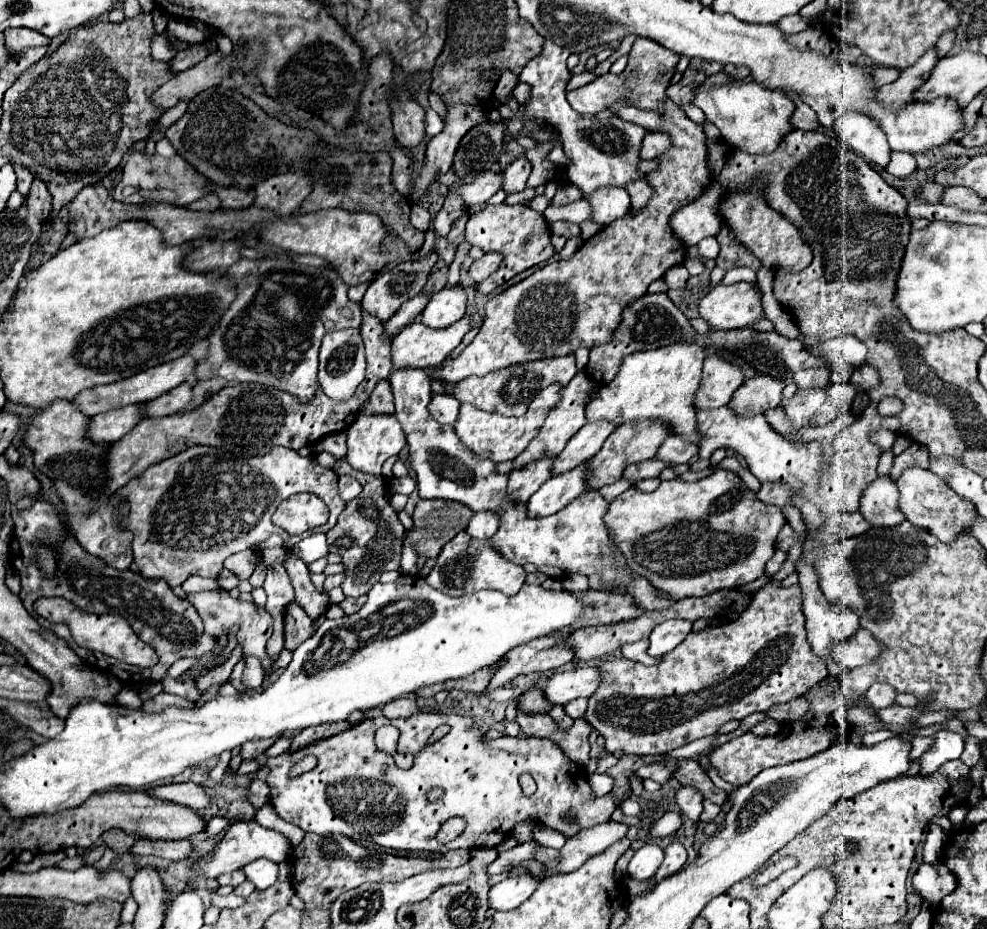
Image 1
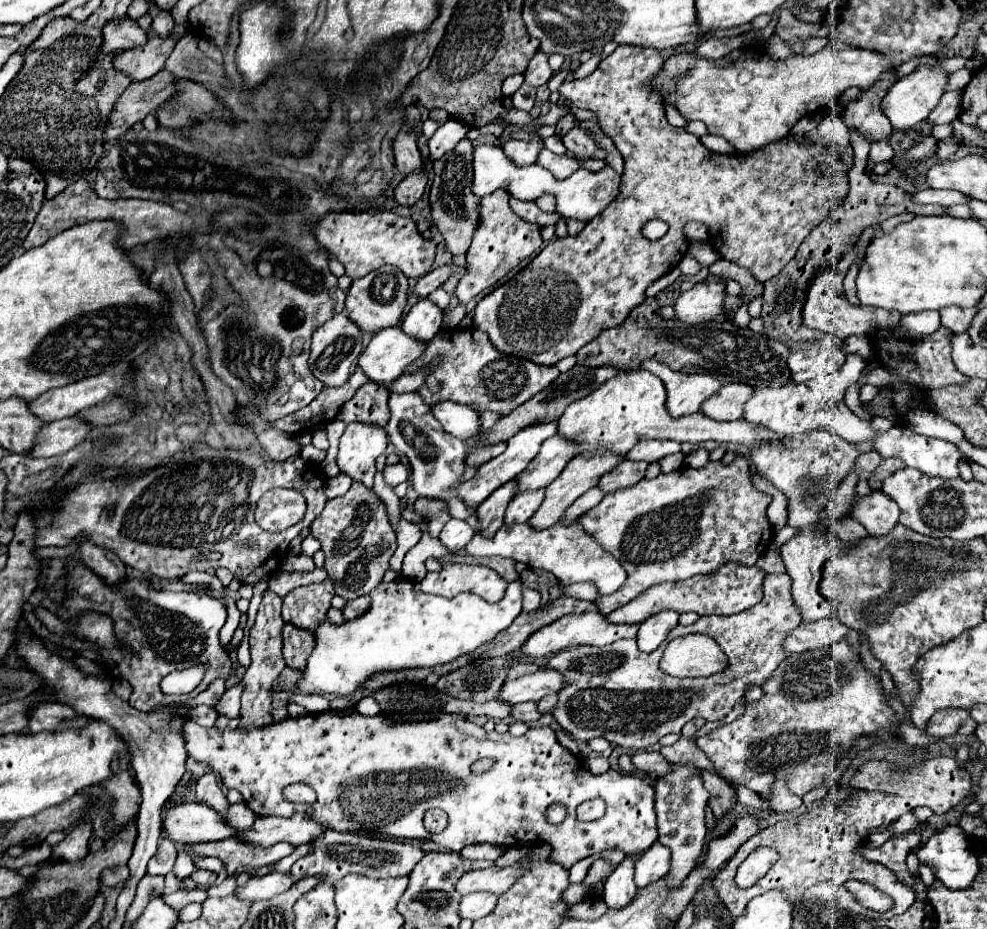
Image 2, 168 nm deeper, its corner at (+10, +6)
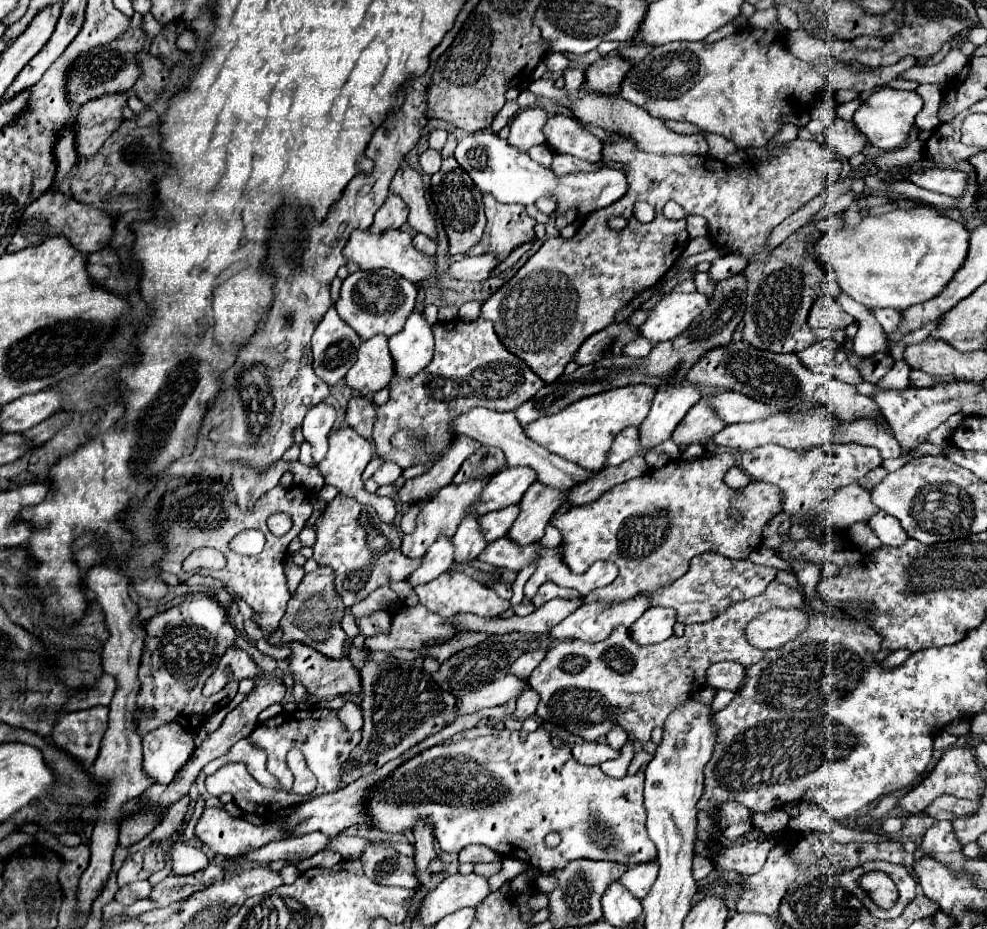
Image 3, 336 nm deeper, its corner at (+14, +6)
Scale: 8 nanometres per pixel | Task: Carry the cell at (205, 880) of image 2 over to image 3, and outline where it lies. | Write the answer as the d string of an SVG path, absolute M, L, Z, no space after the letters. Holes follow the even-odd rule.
M208 865L206 869L192 873L192 875L168 875L162 883L154 885L150 899L156 901L158 907L166 907L174 901L180 901L224 877L226 869L222 865Z

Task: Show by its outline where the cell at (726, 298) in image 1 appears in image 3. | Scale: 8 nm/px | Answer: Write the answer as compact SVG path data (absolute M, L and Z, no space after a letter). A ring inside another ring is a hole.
M672 291L652 309L652 315L646 319L644 325L640 325L640 333L652 343L674 339L704 311L704 307L708 307L708 297L698 291Z

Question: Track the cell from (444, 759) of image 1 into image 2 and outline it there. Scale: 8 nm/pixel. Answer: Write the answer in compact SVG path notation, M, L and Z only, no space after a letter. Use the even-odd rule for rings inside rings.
M332 709L332 711L324 711L324 713L308 713L308 715L302 715L298 719L284 719L284 721L278 721L278 723L272 723L265 727L240 727L240 729L230 729L230 727L224 727L224 729L218 729L218 727L212 727L212 729L206 729L206 727L200 727L196 725L194 721L186 721L184 723L184 737L186 737L186 747L188 747L188 753L190 757L194 757L196 761L204 761L208 763L222 779L222 783L228 787L228 789L236 789L242 793L244 797L244 803L258 815L258 817L270 817L270 815L278 815L278 817L288 817L292 815L294 811L312 811L312 815L316 815L316 819L328 819L328 823L332 823L332 829L336 831L348 831L348 833L356 833L356 835L388 835L388 837L396 837L396 839L430 839L432 835L424 829L424 813L432 807L440 807L448 813L448 827L442 831L442 835L438 837L438 845L448 849L448 851L456 851L460 853L466 845L472 845L472 843L492 843L492 845L500 845L500 847L514 847L514 845L524 845L524 847L530 847L530 845L542 845L542 843L550 843L552 845L552 853L550 853L550 861L552 863L558 863L566 869L570 869L576 861L580 859L586 859L586 857L592 857L592 855L598 855L602 851L608 851L608 849L620 849L624 855L640 855L644 853L646 849L652 847L652 843L656 841L656 813L654 813L654 803L652 803L652 797L654 797L654 789L652 785L646 781L646 779L640 779L632 773L622 773L622 771L606 771L602 775L592 775L578 759L576 755L572 755L568 749L564 749L558 741L556 741L556 735L552 731L552 727L532 727L528 729L524 735L520 737L512 737L506 734L500 734L495 730L486 732L483 727L480 727L473 722L461 717L460 715L444 715L432 723L390 723L386 717L382 715L376 715L376 717L362 717L360 713L356 713L354 709ZM478 759L492 759L492 767L484 773L472 773L472 765L474 761ZM292 783L306 783L310 785L314 791L316 791L316 803L314 805L306 805L306 803L290 803L284 799L282 795L282 789L280 785L292 785ZM588 799L604 799L606 803L606 815L598 821L590 821L590 823L580 823L576 819L576 807L582 803L582 801L588 801ZM550 805L564 805L566 807L566 819L558 825L552 825L546 821L546 811Z

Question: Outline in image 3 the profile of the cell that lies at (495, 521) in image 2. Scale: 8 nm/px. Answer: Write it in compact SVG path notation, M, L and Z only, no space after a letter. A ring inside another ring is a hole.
M480 515L464 517L464 523L460 523L452 541L456 547L454 561L462 563L462 565L468 563L470 559L474 559L480 551L484 551L488 541L484 539L484 533L480 531Z

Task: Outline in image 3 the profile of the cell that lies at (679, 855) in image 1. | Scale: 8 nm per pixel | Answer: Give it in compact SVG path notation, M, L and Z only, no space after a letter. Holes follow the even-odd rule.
M648 861L648 863L640 863L640 865L632 865L622 877L620 883L624 887L628 887L628 891L638 897L644 899L652 887L652 883L656 881L656 861Z

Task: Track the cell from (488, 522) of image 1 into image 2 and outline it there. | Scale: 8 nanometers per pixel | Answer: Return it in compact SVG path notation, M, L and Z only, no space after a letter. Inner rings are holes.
M450 519L446 525L444 525L444 529L442 529L442 533L440 533L440 543L450 551L450 553L458 553L460 549L464 549L466 547L466 543L470 541L474 537L474 531L472 531L472 527L466 523L466 521L462 521L462 519Z

